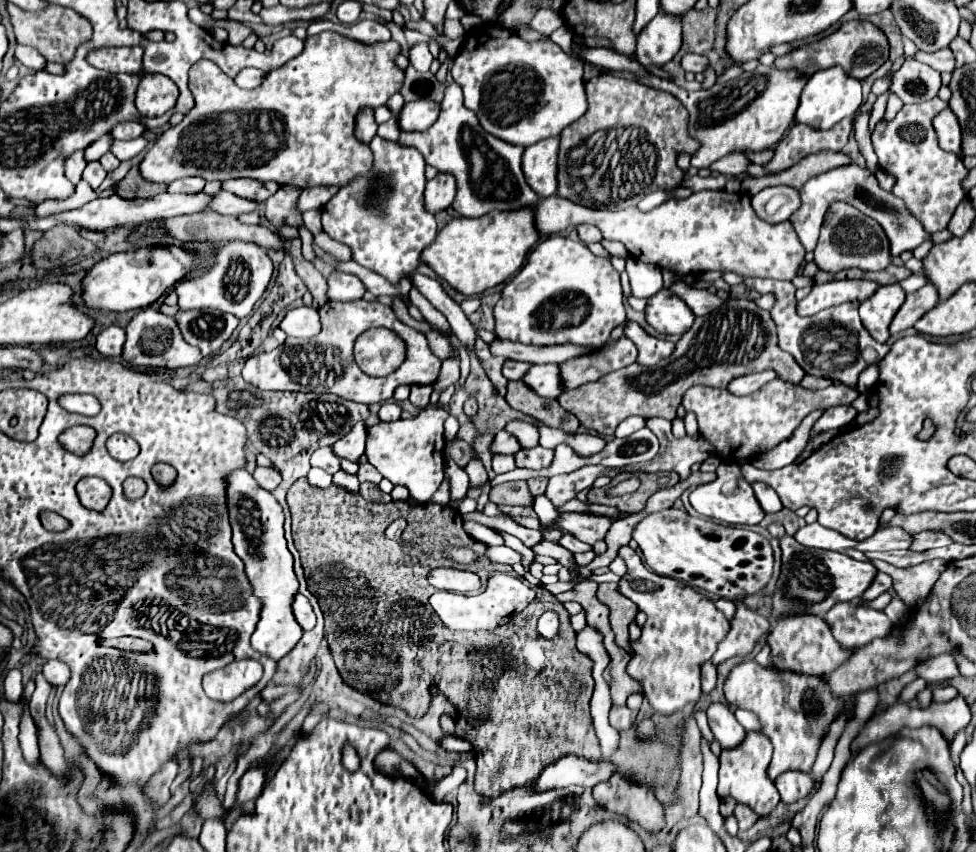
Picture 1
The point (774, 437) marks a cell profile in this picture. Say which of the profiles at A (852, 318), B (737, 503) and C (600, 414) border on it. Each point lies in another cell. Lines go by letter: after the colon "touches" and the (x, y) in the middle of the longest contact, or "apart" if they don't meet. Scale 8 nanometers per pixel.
A: touches (847, 386)
B: touches (728, 462)
C: touches (702, 385)

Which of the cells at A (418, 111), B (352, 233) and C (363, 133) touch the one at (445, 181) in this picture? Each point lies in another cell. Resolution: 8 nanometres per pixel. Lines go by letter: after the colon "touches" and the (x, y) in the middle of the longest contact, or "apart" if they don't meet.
A: apart
B: touches (424, 202)
C: apart

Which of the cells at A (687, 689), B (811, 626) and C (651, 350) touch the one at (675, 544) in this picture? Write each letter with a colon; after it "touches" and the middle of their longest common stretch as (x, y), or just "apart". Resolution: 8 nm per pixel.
A: touches (669, 577)
B: apart
C: apart

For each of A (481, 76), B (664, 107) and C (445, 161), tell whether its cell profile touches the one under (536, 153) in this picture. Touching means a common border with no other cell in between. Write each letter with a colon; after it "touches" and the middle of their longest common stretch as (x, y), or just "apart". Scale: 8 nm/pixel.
A: touches (540, 140)
B: touches (557, 165)
C: touches (524, 177)

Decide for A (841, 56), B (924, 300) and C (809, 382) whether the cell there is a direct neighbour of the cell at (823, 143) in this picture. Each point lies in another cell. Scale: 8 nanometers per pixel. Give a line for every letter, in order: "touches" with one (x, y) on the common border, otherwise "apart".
A: apart
B: apart
C: apart

